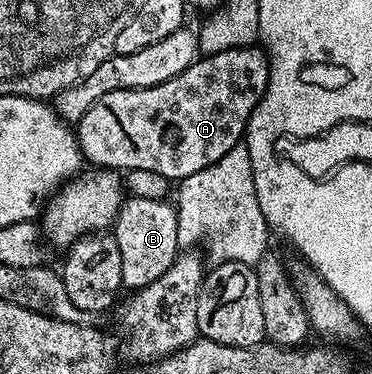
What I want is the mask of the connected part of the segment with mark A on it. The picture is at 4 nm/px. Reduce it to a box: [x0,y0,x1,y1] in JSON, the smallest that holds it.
[77,45,268,183]

